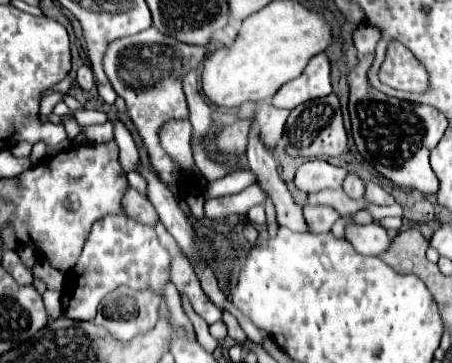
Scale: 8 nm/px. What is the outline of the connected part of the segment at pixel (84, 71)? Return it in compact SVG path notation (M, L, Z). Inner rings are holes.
M81 65L81 67L77 69L77 85L79 85L83 91L91 91L91 89L95 87L95 77L93 77L91 67Z

